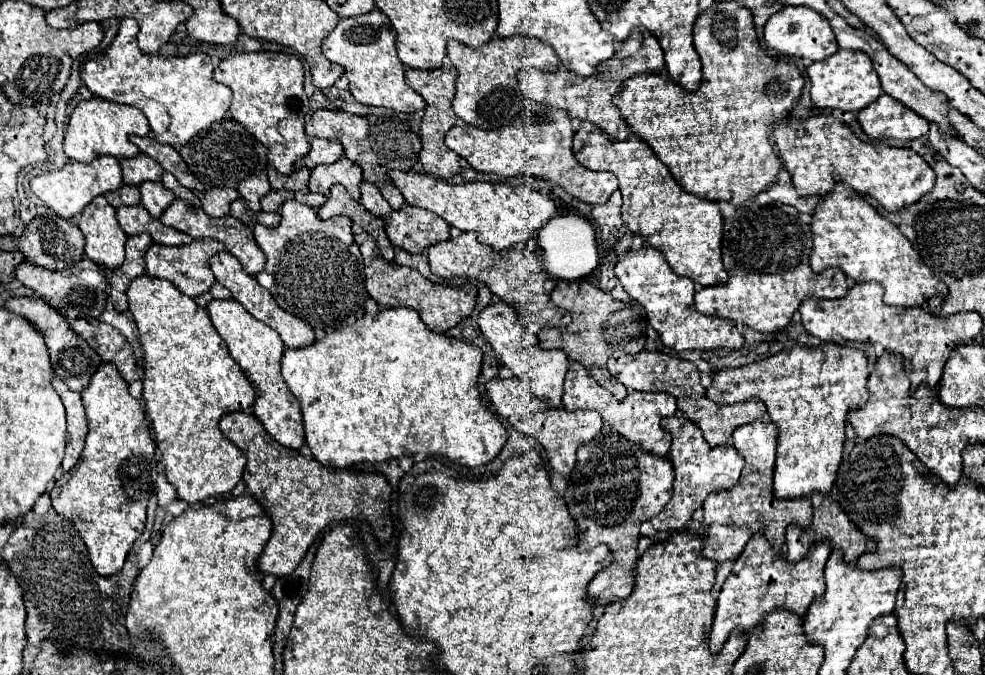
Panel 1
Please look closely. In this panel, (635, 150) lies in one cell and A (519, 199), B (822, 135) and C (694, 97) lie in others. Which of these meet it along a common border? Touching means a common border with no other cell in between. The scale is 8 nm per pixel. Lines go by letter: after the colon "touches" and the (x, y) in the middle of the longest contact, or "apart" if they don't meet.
A: apart
B: apart
C: touches (670, 171)

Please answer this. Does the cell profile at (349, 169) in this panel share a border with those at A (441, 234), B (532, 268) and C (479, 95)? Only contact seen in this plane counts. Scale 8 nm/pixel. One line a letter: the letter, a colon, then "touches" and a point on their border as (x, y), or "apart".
A: touches (360, 191)
B: apart
C: apart

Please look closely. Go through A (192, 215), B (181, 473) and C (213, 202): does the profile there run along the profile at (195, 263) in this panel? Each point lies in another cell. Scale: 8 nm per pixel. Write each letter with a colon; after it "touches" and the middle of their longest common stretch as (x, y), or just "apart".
A: touches (211, 239)
B: touches (171, 283)
C: apart

